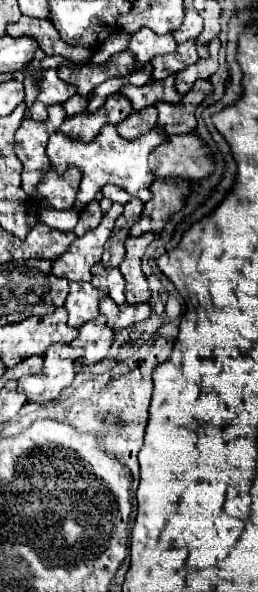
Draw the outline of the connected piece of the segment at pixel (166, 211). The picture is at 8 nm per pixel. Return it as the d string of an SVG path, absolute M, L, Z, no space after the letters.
M163 179L151 185L151 201L145 203L139 221L131 227L129 235L143 235L143 233L161 233L167 219L177 213L183 203L185 195L189 193L187 179Z

